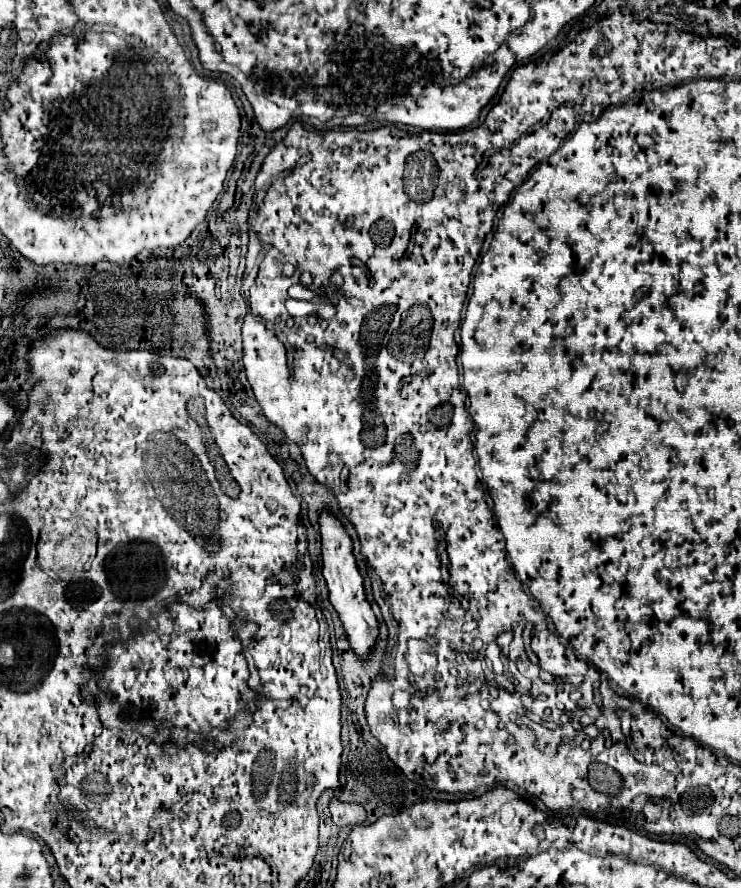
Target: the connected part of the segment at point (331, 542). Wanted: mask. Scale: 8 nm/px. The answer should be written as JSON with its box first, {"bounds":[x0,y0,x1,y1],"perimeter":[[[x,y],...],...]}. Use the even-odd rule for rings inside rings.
{"bounds":[319,509,379,657],"perimeter":[[[327,509],[319,513],[319,533],[321,533],[321,557],[323,557],[323,577],[329,587],[329,599],[339,613],[339,619],[345,627],[349,643],[359,657],[367,657],[375,647],[375,639],[379,635],[379,623],[375,613],[365,597],[363,577],[359,573],[355,555],[353,555],[353,541],[349,533],[343,529],[343,523]]]}

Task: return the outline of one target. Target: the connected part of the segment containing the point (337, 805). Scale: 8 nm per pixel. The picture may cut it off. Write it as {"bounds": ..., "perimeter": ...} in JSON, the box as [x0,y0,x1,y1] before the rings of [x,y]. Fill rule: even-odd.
{"bounds":[329,801,365,827],"perimeter":[[[331,801],[329,811],[333,817],[333,823],[337,827],[347,827],[347,825],[359,825],[365,821],[365,809],[357,803],[341,803],[341,801]]]}

